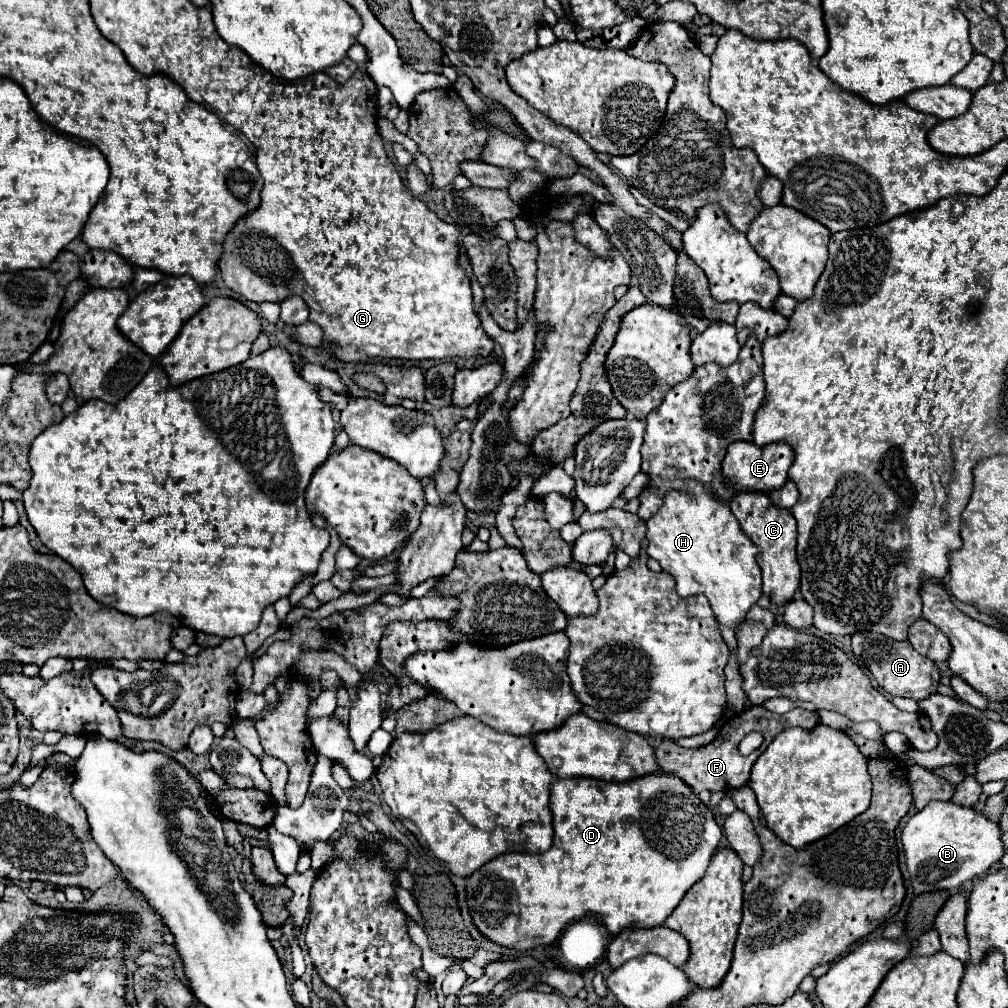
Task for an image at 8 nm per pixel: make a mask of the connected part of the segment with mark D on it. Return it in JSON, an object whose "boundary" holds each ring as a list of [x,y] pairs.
{"boundary":[[[653,772],[653,774],[645,774],[645,776],[641,776],[637,780],[629,780],[629,782],[605,782],[605,780],[595,780],[595,778],[559,778],[551,786],[551,812],[553,812],[553,826],[555,826],[555,842],[545,854],[507,852],[503,856],[497,856],[489,864],[481,866],[477,872],[473,872],[467,878],[467,904],[471,910],[473,922],[481,930],[481,934],[485,934],[489,940],[493,940],[497,944],[503,944],[503,946],[509,946],[515,950],[529,950],[539,944],[551,944],[561,936],[561,932],[567,928],[567,924],[571,924],[579,918],[585,918],[587,914],[603,914],[601,922],[607,928],[607,932],[611,932],[613,936],[629,926],[645,926],[645,928],[659,926],[673,912],[673,908],[681,902],[685,892],[705,874],[705,870],[719,846],[719,840],[723,836],[723,830],[715,822],[713,810],[701,802],[701,798],[693,792],[693,788],[689,788],[689,784],[683,784],[681,778],[677,778],[669,772]]]}

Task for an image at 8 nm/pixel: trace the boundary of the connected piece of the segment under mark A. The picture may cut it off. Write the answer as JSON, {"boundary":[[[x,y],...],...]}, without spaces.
{"boundary":[[[855,632],[851,636],[851,650],[855,658],[873,674],[875,682],[893,696],[907,696],[913,700],[923,700],[929,694],[937,692],[939,684],[939,668],[933,660],[921,656],[913,646],[905,642],[897,642],[893,638],[881,636],[879,632]]]}

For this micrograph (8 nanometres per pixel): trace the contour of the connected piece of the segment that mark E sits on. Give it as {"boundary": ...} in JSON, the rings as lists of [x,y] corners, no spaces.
{"boundary":[[[737,440],[737,444],[729,444],[725,460],[723,460],[723,474],[727,476],[727,480],[733,484],[737,484],[737,490],[759,490],[759,492],[769,492],[775,488],[781,488],[787,482],[787,472],[791,468],[793,462],[793,448],[789,448],[789,444],[767,444],[765,448],[753,444],[753,442],[745,442],[745,440]]]}

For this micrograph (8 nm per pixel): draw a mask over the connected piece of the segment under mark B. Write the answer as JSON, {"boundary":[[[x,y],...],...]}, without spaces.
{"boundary":[[[953,802],[927,804],[909,818],[901,838],[915,896],[935,890],[955,890],[963,882],[985,874],[1003,856],[999,826],[973,808],[963,808]]]}

